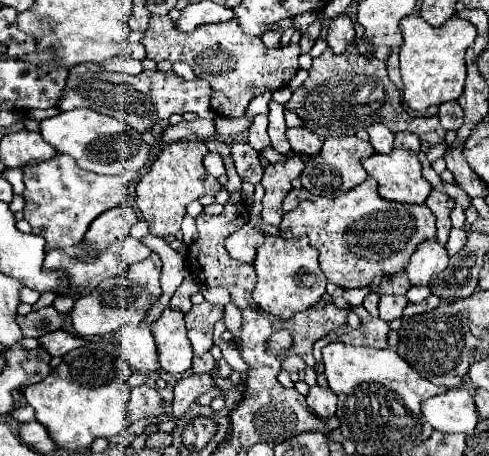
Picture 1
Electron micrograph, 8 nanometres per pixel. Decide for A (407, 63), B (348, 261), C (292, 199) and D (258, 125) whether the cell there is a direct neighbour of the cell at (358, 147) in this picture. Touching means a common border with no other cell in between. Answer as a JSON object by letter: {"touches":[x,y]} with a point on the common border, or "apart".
{"A":"apart","B":{"touches":[342,192]},"C":{"touches":[309,191]},"D":"apart"}

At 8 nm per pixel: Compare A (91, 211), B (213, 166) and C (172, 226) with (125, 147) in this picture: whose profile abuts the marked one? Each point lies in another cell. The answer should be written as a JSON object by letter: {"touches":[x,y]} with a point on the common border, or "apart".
{"A":{"touches":[78,163]},"B":"apart","C":{"touches":[148,165]}}

